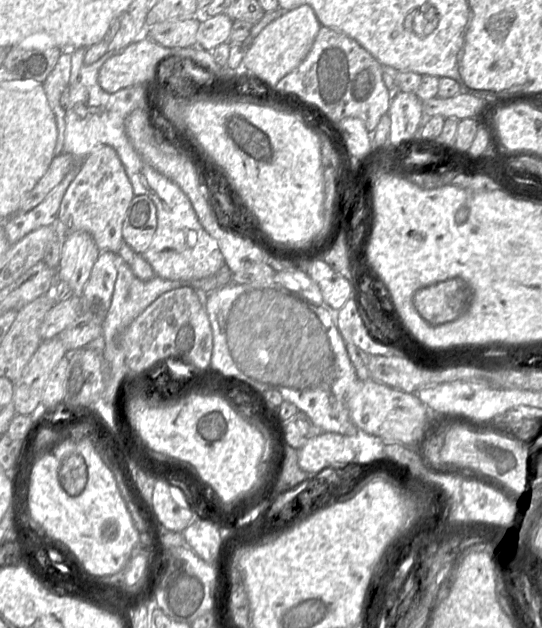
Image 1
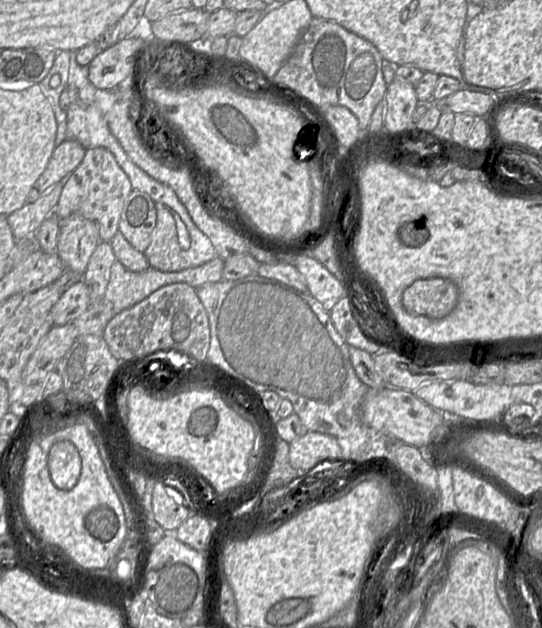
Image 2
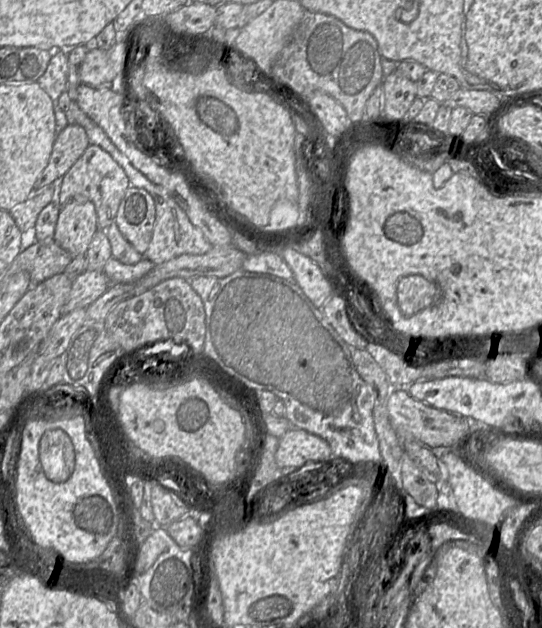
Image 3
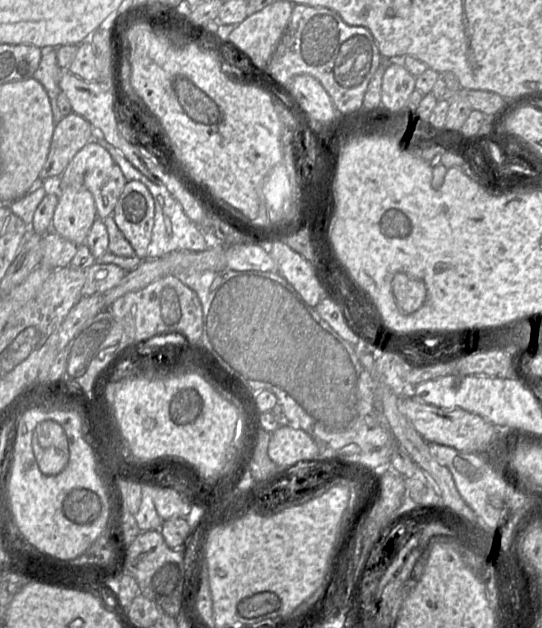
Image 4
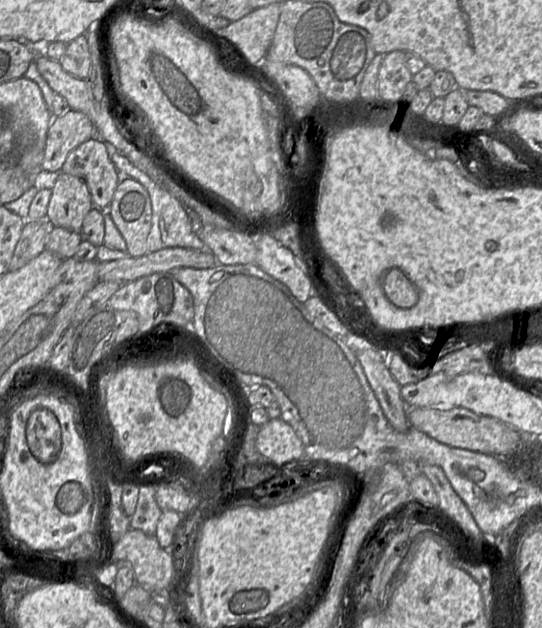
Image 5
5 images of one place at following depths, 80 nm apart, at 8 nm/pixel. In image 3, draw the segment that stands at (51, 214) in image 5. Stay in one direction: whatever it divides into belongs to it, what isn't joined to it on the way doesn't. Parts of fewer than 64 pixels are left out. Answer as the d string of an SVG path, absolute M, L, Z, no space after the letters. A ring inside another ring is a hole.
M76 197L61 207L54 241L73 259L86 254L97 230L98 219L93 202L85 197Z

